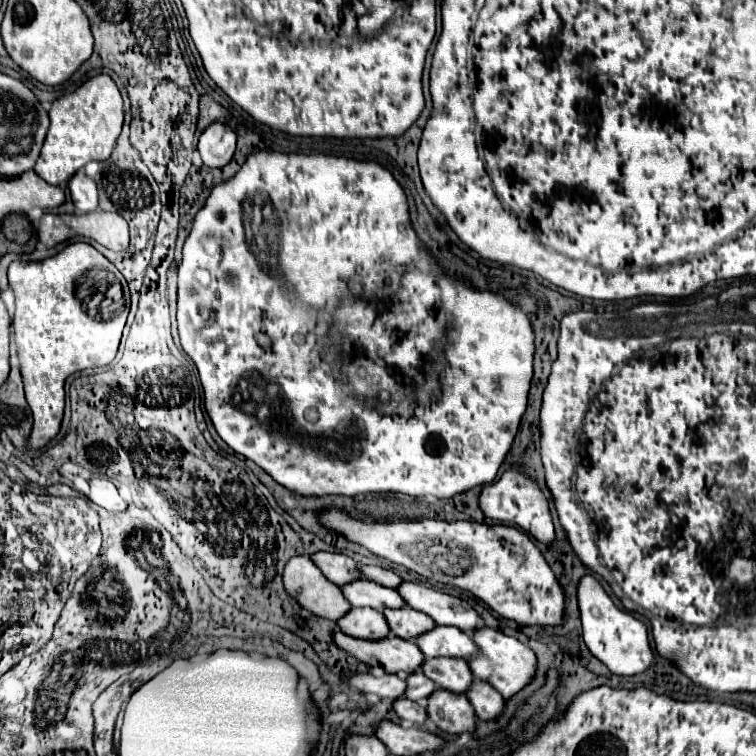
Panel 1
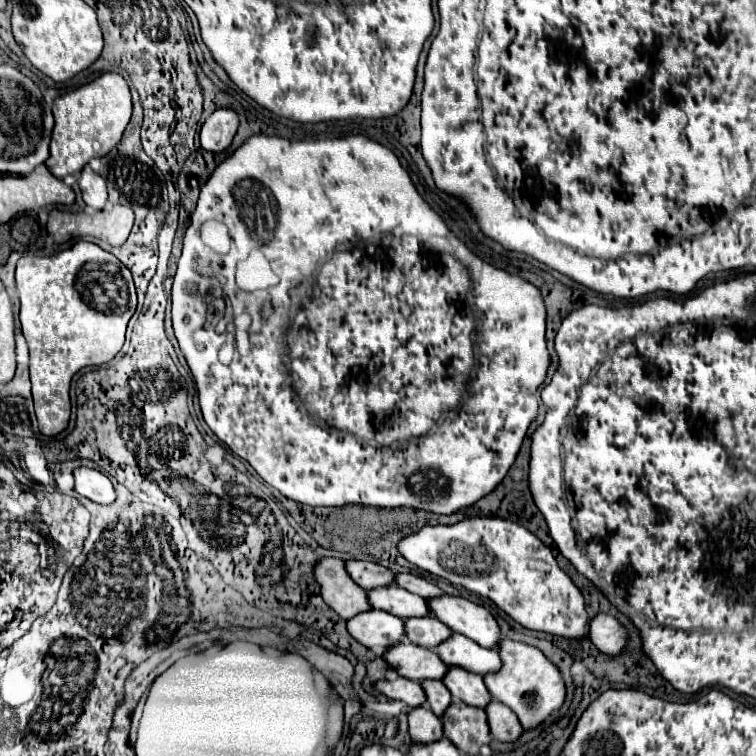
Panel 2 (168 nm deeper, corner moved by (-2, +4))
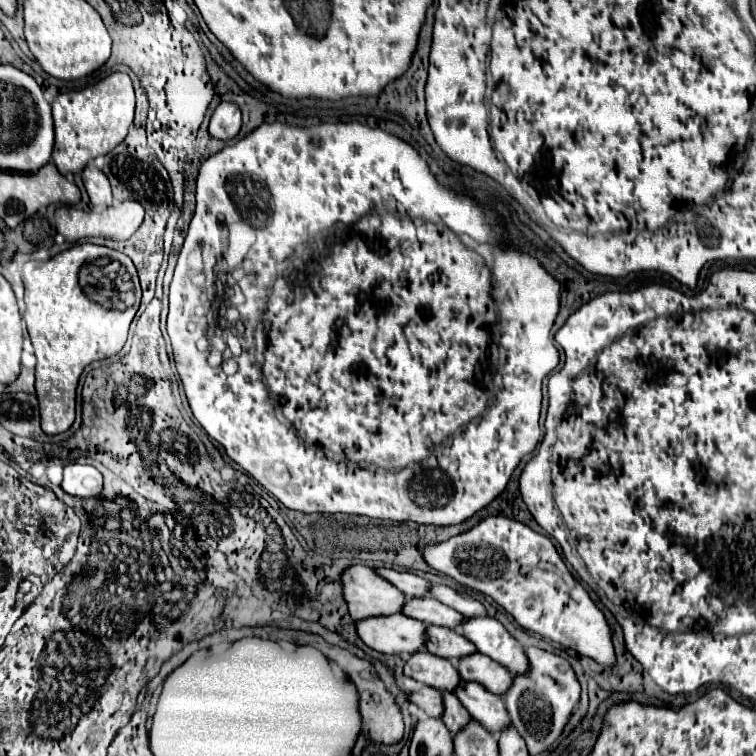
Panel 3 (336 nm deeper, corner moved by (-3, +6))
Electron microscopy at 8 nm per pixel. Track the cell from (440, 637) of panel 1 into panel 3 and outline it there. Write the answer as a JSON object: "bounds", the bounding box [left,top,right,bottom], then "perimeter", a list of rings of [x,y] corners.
{"bounds":[458,653,512,697],"perimeter":[[[474,653],[472,657],[458,661],[458,671],[464,681],[476,681],[498,697],[504,697],[512,687],[512,673],[482,653]]]}

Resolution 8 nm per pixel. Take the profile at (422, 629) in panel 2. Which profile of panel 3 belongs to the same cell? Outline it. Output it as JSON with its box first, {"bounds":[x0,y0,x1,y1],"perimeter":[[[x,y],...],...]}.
{"bounds":[426,627,476,659],"perimeter":[[[428,627],[428,643],[426,649],[432,655],[444,657],[444,659],[462,659],[466,655],[476,653],[476,647],[458,631],[444,629],[444,627]]]}

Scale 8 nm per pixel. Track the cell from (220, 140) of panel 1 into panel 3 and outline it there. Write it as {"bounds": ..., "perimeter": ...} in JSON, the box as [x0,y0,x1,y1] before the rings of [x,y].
{"bounds":[210,103,240,139],"perimeter":[[[222,103],[216,107],[216,115],[210,119],[210,135],[216,139],[232,139],[240,131],[240,109],[232,103]]]}

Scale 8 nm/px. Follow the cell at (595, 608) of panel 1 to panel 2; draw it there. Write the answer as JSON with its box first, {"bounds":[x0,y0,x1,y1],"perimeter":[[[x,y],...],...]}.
{"bounds":[589,613,629,657],"perimeter":[[[597,613],[589,623],[589,639],[603,655],[619,657],[627,651],[629,631],[617,617],[609,613]]]}

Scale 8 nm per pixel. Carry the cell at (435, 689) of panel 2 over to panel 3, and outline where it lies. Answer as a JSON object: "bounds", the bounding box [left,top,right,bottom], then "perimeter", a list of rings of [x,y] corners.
{"bounds":[442,693,472,735],"perimeter":[[[444,693],[444,707],[446,707],[446,711],[444,711],[442,721],[452,735],[462,731],[470,723],[470,719],[472,719],[470,713],[460,705],[460,701],[454,693]]]}

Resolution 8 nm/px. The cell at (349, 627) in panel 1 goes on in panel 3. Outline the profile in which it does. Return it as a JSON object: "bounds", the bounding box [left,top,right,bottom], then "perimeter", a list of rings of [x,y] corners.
{"bounds":[356,613,426,659],"perimeter":[[[404,613],[388,617],[368,617],[356,623],[360,639],[374,651],[410,659],[426,647],[426,623]]]}

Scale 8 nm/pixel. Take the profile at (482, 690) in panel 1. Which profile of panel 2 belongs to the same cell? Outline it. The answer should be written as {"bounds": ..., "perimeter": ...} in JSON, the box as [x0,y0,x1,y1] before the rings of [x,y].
{"bounds":[485,699,523,741],"perimeter":[[[491,699],[489,705],[485,707],[485,713],[487,713],[487,719],[489,719],[489,727],[491,727],[491,735],[499,741],[515,741],[523,727],[517,719],[517,715],[505,707],[503,703]]]}

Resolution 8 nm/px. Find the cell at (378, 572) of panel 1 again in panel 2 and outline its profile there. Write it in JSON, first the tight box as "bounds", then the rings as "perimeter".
{"bounds":[395,573,443,597],"perimeter":[[[395,573],[395,583],[411,593],[417,593],[421,597],[437,597],[443,595],[443,591],[429,579],[419,577],[419,575],[411,575],[411,573]]]}

